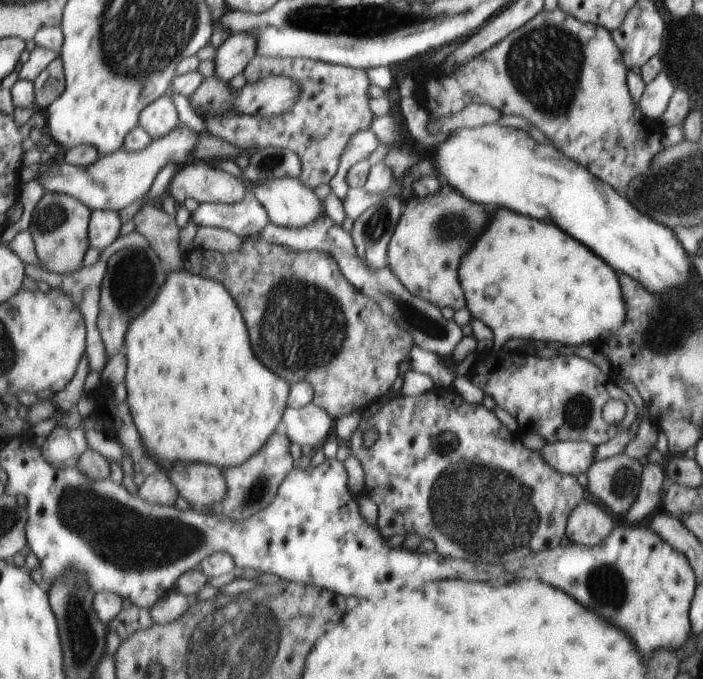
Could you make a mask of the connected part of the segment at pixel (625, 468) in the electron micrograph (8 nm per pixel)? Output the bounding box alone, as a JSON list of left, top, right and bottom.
[587,452,643,516]

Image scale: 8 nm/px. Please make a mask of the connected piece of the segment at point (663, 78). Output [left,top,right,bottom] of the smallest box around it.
[638,71,676,120]

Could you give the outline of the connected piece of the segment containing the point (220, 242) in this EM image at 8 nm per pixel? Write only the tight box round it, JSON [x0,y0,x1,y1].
[193,227,244,254]

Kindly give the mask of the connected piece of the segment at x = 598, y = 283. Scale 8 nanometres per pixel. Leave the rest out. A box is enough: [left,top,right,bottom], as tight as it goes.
[462,210,628,352]

